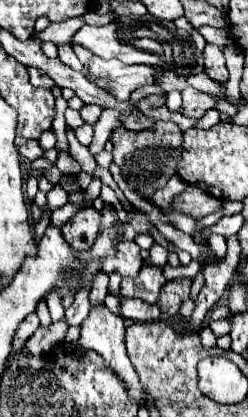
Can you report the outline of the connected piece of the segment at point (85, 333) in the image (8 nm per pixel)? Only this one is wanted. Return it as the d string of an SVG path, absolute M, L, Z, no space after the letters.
M100 303L98 307L92 307L90 313L88 313L88 317L82 321L82 325L80 325L80 339L78 339L78 345L76 347L78 347L80 353L84 353L84 351L96 351L98 355L102 355L104 361L114 369L114 373L118 377L122 377L122 381L128 387L128 393L134 399L142 401L142 385L140 385L140 381L136 377L136 371L132 369L132 363L130 363L128 355L126 355L124 329L126 329L124 327L124 321L118 315L114 315L112 311L108 311L104 303Z

